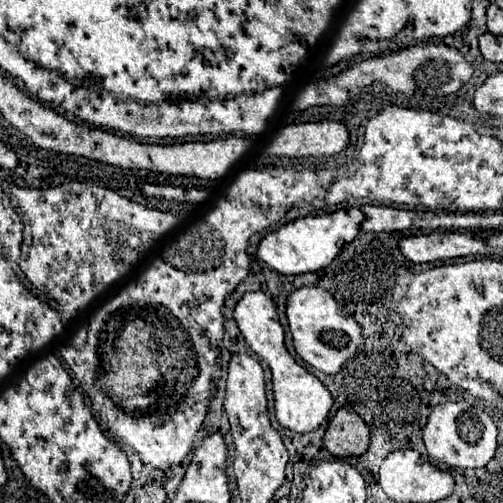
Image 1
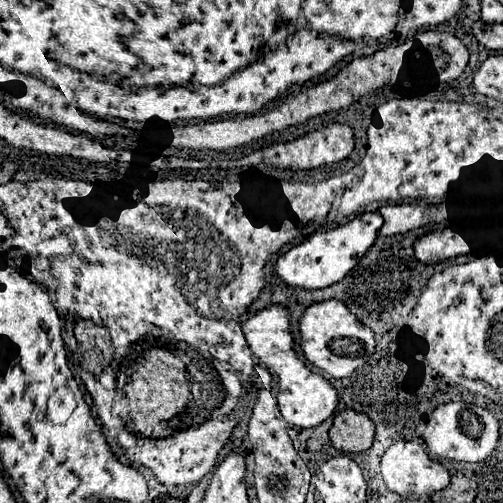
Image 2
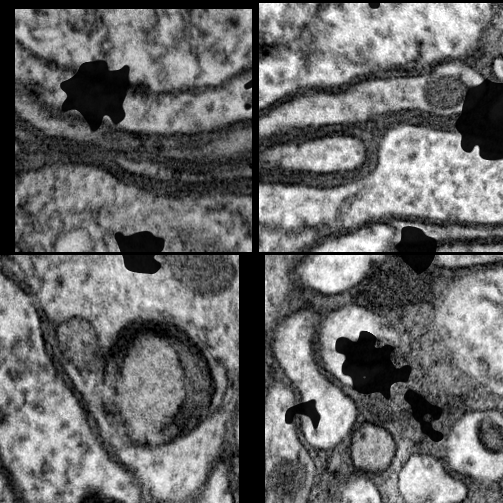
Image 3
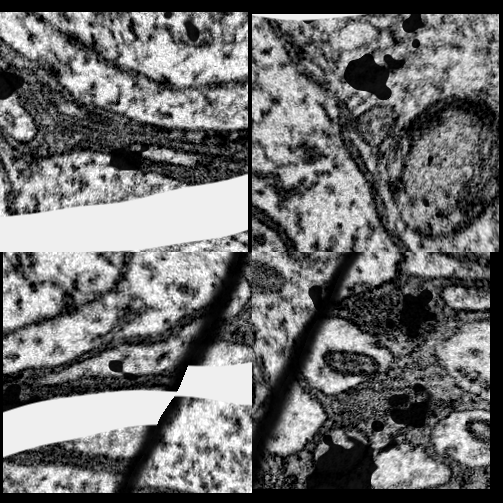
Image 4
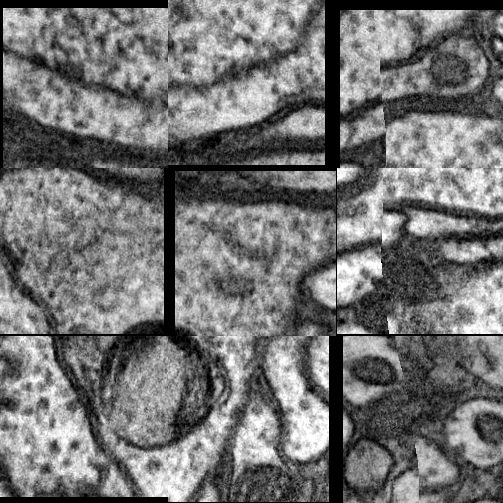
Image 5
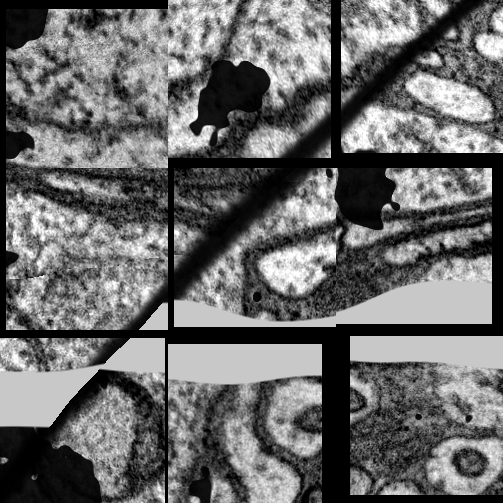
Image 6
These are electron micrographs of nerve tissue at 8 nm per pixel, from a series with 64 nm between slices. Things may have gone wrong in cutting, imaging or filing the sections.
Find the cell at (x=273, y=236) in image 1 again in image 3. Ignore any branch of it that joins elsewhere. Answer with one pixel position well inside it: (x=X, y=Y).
(x=340, y=266)

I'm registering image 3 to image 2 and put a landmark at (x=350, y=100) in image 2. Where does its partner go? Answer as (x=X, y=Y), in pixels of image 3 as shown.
(x=368, y=118)

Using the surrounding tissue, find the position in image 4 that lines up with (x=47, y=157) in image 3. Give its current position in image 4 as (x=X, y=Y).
(x=67, y=145)

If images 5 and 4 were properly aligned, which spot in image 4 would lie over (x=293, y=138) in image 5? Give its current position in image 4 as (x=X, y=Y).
(x=105, y=376)

